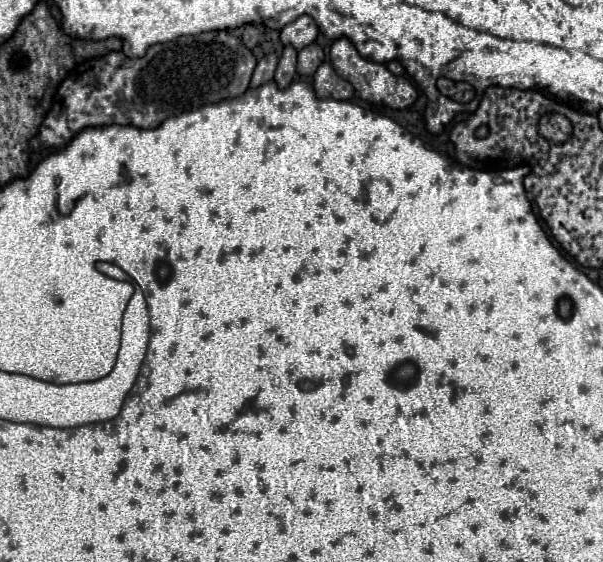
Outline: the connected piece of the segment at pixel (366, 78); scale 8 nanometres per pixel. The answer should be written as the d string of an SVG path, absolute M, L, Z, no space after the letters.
M339 38L339 40L333 42L333 46L331 46L331 64L333 64L335 72L341 78L349 80L353 84L353 88L359 92L359 96L367 102L385 104L385 106L395 108L395 110L407 110L417 100L417 90L411 86L411 82L407 78L393 76L387 70L385 64L377 64L377 62L369 62L369 60L361 58L359 52L355 50L355 46L347 38Z

